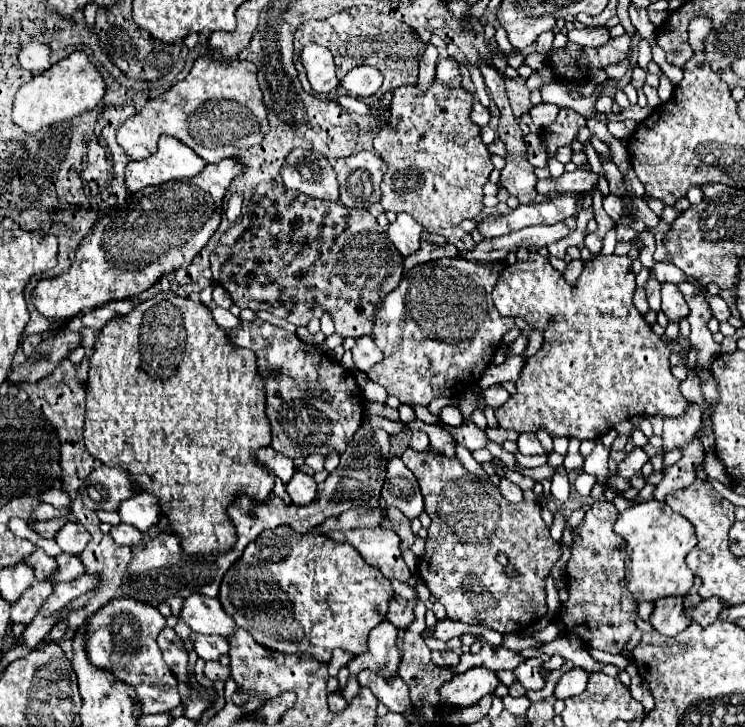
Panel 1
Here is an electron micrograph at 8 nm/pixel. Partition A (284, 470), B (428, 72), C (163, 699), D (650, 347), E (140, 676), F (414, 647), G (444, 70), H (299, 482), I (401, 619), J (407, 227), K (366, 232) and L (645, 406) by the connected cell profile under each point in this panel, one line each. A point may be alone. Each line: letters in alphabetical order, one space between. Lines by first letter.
A
B
C E
D L
F
G
H
I
J
K

